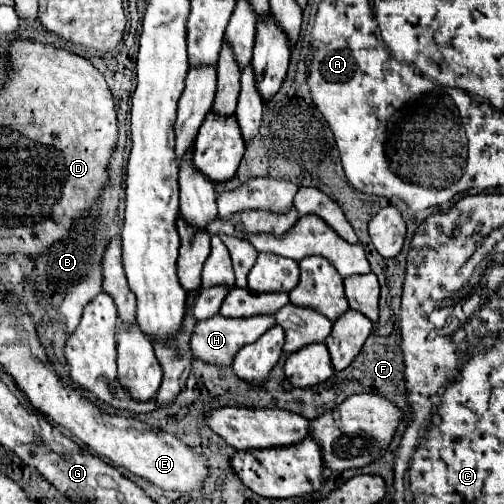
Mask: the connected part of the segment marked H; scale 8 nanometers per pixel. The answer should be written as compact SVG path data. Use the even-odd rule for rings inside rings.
M216 314L214 318L202 320L194 326L194 332L192 332L192 338L190 338L190 350L192 350L196 360L208 362L212 366L226 368L226 366L232 364L234 356L238 354L238 350L242 346L256 342L262 336L262 332L266 332L274 324L276 324L274 316L254 316L254 318L244 318L244 320L236 318L234 320L234 318L224 318L224 316Z

